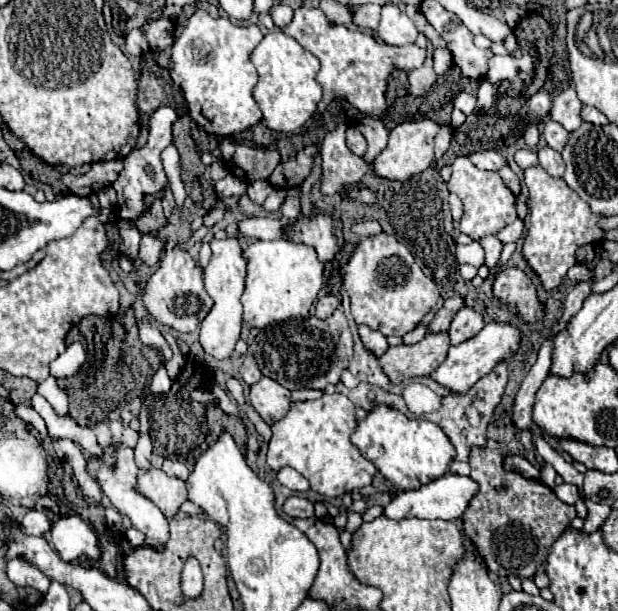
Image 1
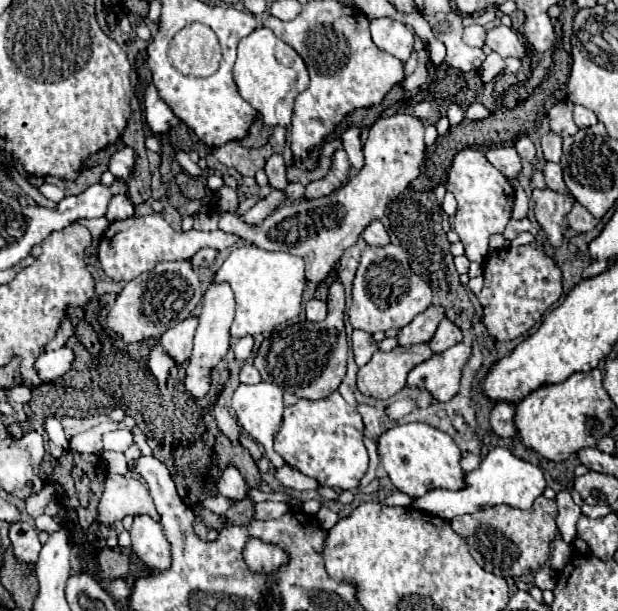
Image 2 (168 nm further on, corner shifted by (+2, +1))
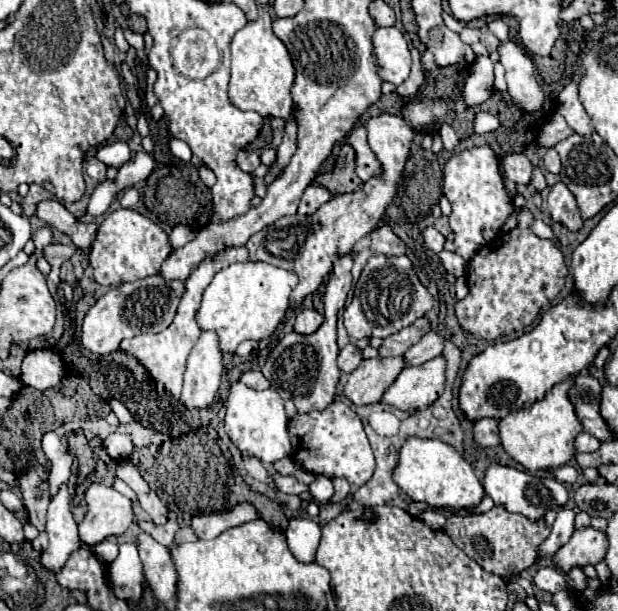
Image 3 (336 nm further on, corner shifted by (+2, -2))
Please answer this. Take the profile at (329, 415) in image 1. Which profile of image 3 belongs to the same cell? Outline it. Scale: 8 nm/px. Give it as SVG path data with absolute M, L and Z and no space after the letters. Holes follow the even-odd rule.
M336 400L322 412L300 414L290 420L288 434L292 442L292 458L312 474L326 478L346 478L354 488L360 488L374 474L374 454L358 414L344 402Z

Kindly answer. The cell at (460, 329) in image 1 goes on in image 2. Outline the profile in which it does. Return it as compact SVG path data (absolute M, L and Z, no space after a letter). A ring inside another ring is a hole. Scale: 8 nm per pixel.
M442 319L428 345L430 345L432 353L442 353L442 351L446 351L448 347L452 347L460 341L462 341L462 331L452 321Z

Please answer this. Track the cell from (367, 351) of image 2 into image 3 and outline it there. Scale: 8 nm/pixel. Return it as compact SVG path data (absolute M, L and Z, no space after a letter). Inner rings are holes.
M350 342L346 348L340 350L338 368L340 368L342 372L346 372L346 374L354 372L354 370L360 366L360 362L362 362L362 352L360 352L360 348L358 348L354 342Z

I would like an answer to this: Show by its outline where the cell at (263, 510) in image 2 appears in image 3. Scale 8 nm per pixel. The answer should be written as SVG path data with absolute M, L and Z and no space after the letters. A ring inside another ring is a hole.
M238 504L230 512L212 512L212 514L198 514L192 518L192 528L200 540L212 540L222 532L236 528L244 522L258 520L258 512L254 512L252 504Z

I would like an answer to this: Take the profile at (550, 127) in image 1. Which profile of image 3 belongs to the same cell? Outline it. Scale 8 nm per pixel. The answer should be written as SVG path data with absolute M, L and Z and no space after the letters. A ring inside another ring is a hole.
M554 148L546 150L546 154L544 154L544 168L548 172L552 172L552 174L558 174L558 170L560 170L560 156L558 156L558 152Z

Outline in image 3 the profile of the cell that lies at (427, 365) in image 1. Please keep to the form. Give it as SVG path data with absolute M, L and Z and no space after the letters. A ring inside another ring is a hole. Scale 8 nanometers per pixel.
M402 356L396 358L370 358L362 360L362 364L348 376L348 384L344 388L346 398L356 404L376 404L382 400L382 394L404 370Z

